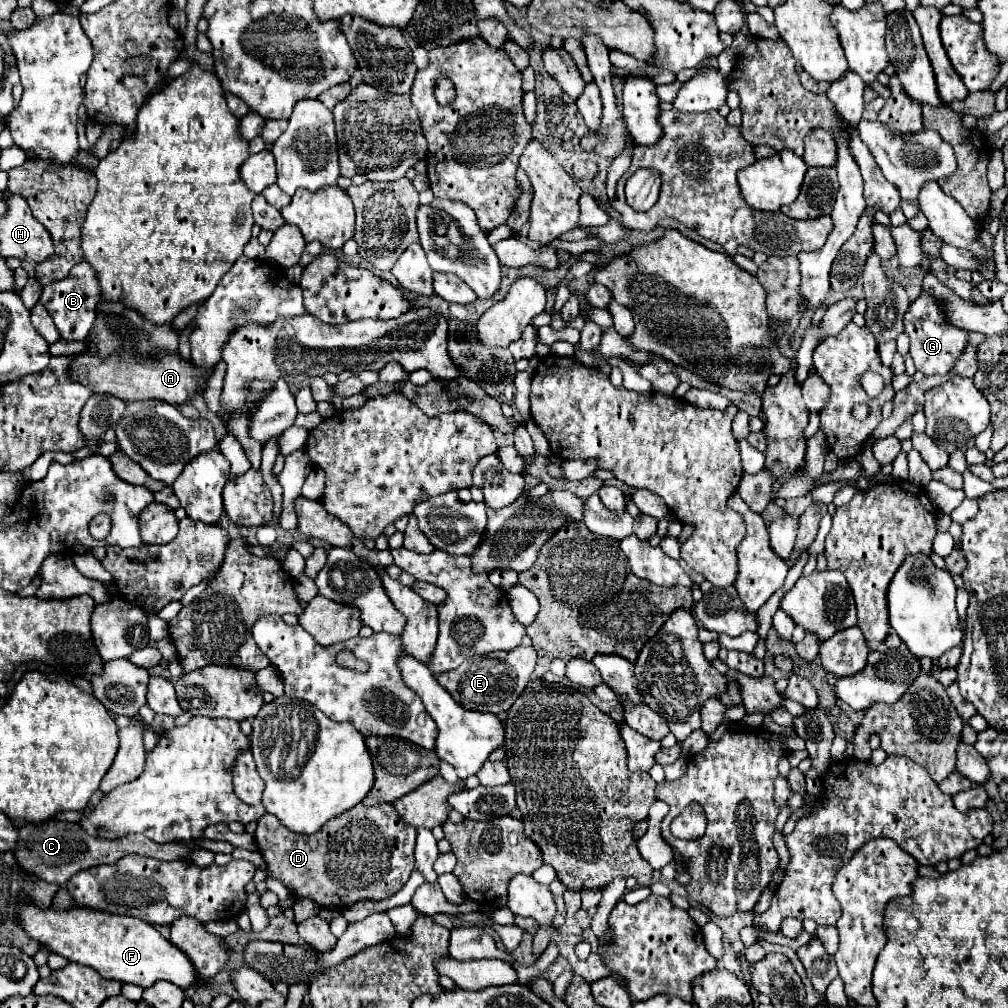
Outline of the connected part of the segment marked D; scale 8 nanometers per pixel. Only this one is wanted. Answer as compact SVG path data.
M358 804L344 816L328 820L316 836L296 836L276 816L266 814L258 822L254 838L272 876L296 896L310 898L320 906L346 908L358 900L390 898L408 882L414 870L416 832L400 820L392 804L372 808Z

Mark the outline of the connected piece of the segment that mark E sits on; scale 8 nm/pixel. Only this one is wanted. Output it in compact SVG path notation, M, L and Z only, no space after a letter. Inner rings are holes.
M518 646L508 652L472 656L470 660L464 660L456 670L444 672L438 678L438 684L446 688L454 696L454 700L466 710L502 714L516 702L516 696L520 696L526 684L530 682L534 664L536 664L536 650L532 646Z

